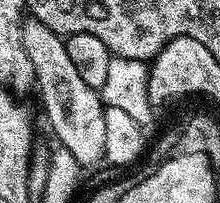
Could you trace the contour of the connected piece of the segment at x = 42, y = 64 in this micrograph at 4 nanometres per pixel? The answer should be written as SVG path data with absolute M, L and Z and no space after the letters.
M29 18L23 24L23 50L27 50L31 58L31 66L37 79L35 92L36 95L41 95L49 128L57 135L56 143L71 150L75 162L82 166L102 163L105 160L104 146L107 137L104 122L106 105L98 89L87 86L87 82L83 82L83 77L76 72L71 57L67 55L64 39L43 26L43 22Z

